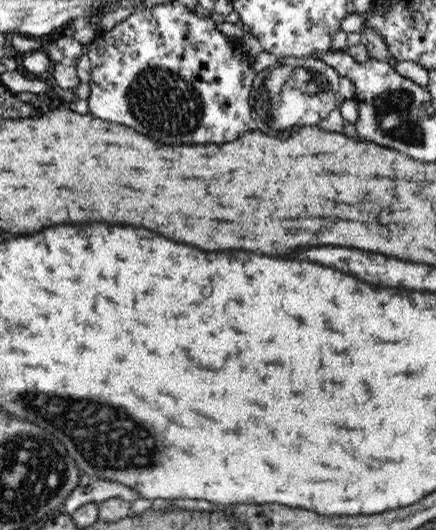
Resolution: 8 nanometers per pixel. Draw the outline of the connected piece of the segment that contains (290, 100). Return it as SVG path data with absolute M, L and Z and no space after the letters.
M308 57L280 58L270 68L256 72L251 89L253 128L272 137L288 137L292 131L304 126L318 126L326 132L342 132L343 119L338 115L341 107L339 79L341 75L325 61Z

